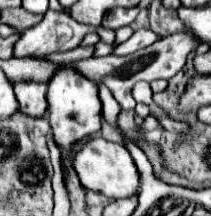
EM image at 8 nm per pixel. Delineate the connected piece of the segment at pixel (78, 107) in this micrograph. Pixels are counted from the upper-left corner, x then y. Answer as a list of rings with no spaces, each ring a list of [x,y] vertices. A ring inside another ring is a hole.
[[[62,68],[48,82],[48,122],[52,128],[52,138],[60,148],[62,156],[86,136],[92,136],[102,126],[102,102],[98,98],[98,86],[70,68]]]

